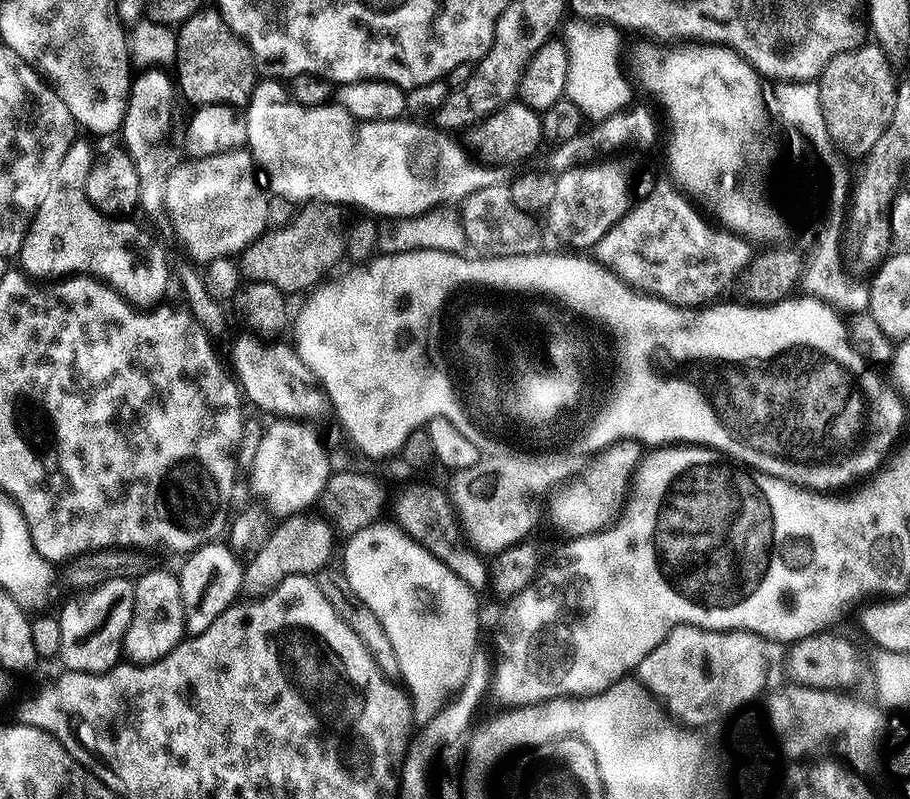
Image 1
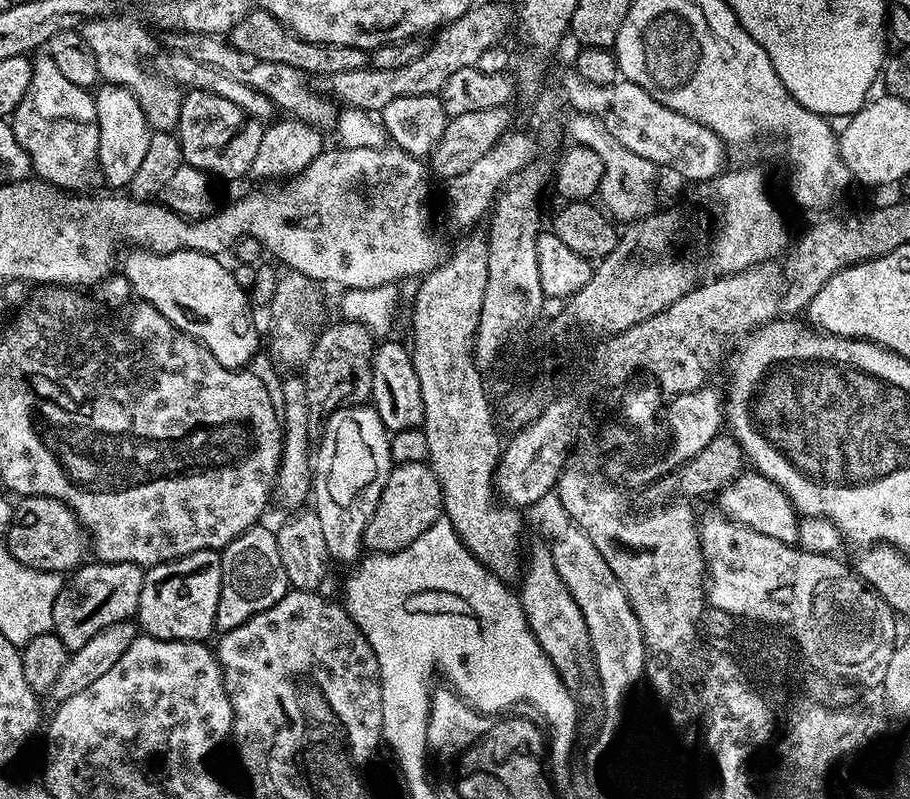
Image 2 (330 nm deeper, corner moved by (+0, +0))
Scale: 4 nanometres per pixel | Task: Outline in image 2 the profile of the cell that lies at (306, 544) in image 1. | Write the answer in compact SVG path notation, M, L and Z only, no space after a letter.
M427 463L397 464L388 473L388 481L380 495L376 512L364 530L363 547L372 554L401 552L414 538L418 538L426 530L441 519L444 511L442 494Z

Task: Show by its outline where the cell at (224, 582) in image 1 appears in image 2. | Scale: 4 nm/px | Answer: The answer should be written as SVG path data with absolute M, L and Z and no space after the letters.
M257 522L246 529L238 538L234 538L220 552L220 593L216 611L216 628L221 633L242 626L254 614L274 606L290 591L286 570L282 570L278 558L278 542L275 531L263 528Z

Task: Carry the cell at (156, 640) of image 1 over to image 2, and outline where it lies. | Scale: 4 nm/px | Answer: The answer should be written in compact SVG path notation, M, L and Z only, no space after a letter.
M207 548L177 560L151 565L144 573L135 619L145 636L156 640L204 642L216 628L220 593L220 552Z

